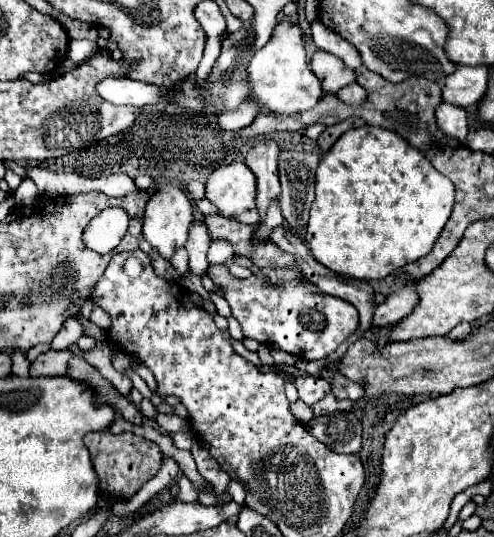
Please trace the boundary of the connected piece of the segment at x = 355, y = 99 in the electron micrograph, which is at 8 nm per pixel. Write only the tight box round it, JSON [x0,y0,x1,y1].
[336,85,366,105]

